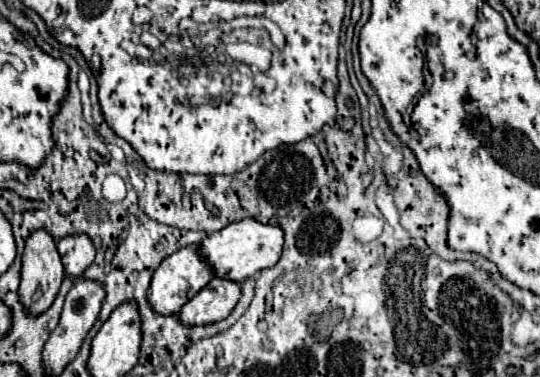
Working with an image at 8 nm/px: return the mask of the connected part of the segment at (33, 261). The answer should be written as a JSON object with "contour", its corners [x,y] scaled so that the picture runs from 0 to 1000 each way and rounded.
{"contour":[[[65,613],[50,634],[46,666],[43,666],[43,708],[39,708],[39,751],[35,751],[35,798],[43,820],[61,841],[72,841],[76,830],[83,830],[83,820],[98,809],[113,761],[113,745],[117,745],[117,703],[113,703],[113,682],[106,671],[106,650],[98,629],[87,613]]]}

